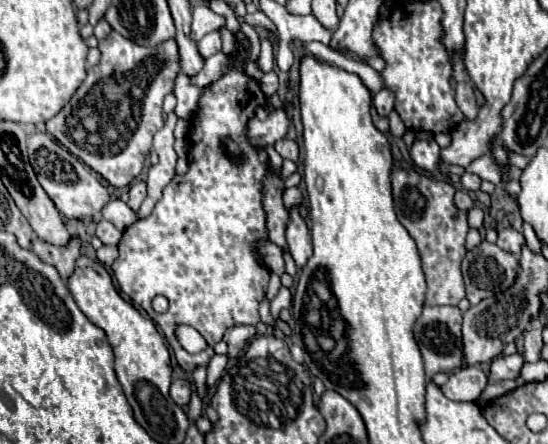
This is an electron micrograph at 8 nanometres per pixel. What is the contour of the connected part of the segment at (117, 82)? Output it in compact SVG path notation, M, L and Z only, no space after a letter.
M111 31L105 39L99 41L99 49L101 61L87 69L87 79L75 91L69 105L47 121L47 131L75 157L79 157L85 165L99 173L111 187L121 189L131 185L135 177L141 173L149 149L153 145L153 135L165 125L161 107L163 99L175 89L175 77L181 73L181 61L175 39L167 39L159 45L145 47L119 35L117 31Z

